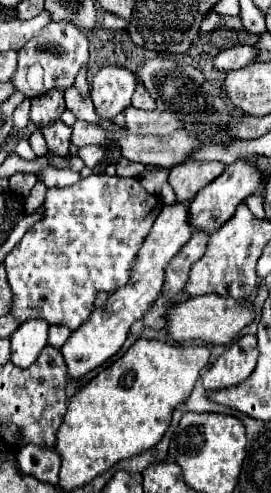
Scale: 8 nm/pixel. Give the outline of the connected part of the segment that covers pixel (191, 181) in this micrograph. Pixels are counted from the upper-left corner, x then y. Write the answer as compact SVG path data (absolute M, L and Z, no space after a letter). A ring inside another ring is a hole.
M186 159L180 165L174 165L170 169L170 185L176 193L178 203L188 205L196 193L212 183L220 173L224 171L224 165L220 161L196 161L196 159Z

